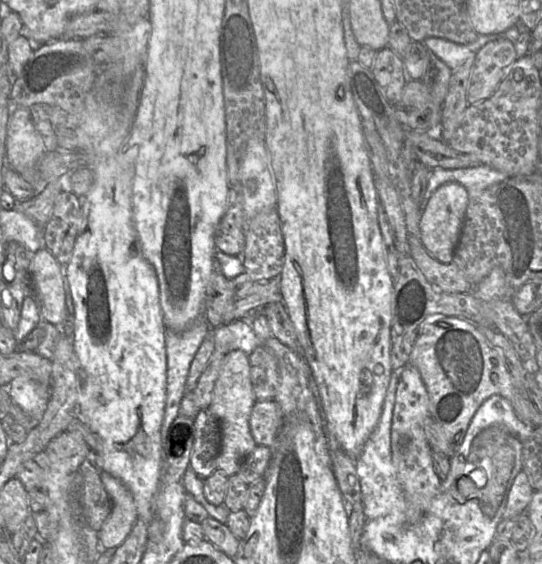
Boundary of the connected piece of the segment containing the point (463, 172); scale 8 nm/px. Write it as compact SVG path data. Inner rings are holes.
M485 165L458 169L431 169L426 191L420 203L421 211L425 209L431 195L444 183L457 182L464 186L469 196L471 193L481 192L483 189L499 183L507 178L507 175Z

